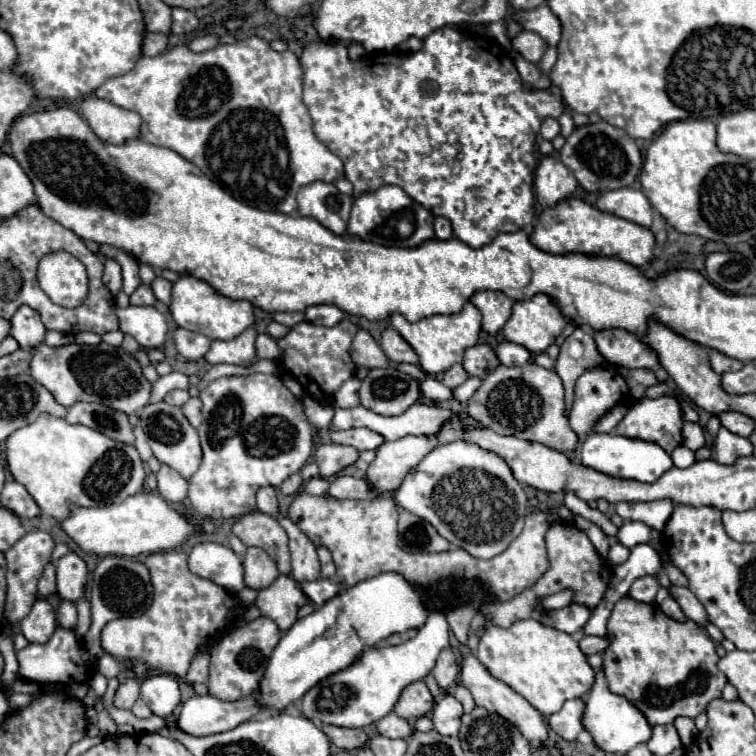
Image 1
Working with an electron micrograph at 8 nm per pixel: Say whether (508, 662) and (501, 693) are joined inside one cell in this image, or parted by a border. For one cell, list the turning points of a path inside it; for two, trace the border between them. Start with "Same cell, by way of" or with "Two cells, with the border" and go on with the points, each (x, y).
Two cells, with the border (475, 652), (477, 658), (496, 679), (508, 684), (545, 718)

